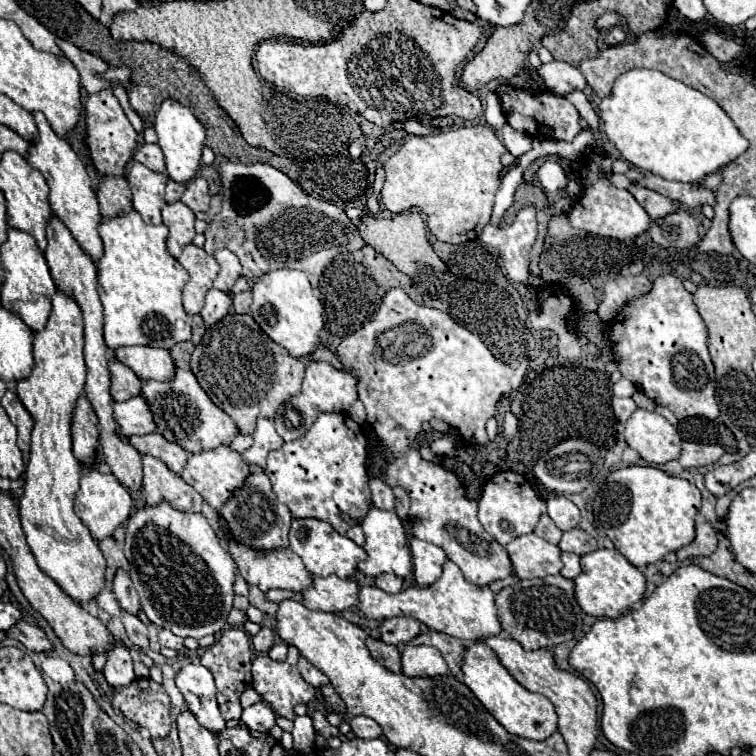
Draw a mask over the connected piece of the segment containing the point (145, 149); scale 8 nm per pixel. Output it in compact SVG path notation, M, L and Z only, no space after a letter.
M142 143L138 145L136 153L134 153L134 159L148 165L150 169L158 171L158 173L166 173L164 169L164 155L162 155L162 149L154 143Z

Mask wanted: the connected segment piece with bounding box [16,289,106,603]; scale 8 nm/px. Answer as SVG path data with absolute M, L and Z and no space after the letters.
M56 289L52 297L52 313L48 317L48 323L42 331L34 331L34 367L32 373L26 379L16 381L16 393L24 407L30 411L34 417L36 425L32 431L32 451L30 459L26 463L26 485L24 485L24 495L20 499L20 517L22 517L22 529L26 533L28 545L36 557L36 563L44 573L48 573L70 597L74 597L80 603L88 603L92 597L98 595L98 591L104 587L104 557L92 539L90 531L82 525L80 517L74 513L74 493L80 489L80 471L82 465L72 453L72 437L70 437L70 419L72 419L72 409L76 405L76 399L84 393L84 381L86 381L86 363L82 355L84 347L84 319L80 305L76 299L62 291Z

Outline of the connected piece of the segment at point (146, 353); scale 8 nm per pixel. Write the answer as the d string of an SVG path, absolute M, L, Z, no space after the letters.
M130 345L130 347L118 347L114 349L114 359L136 371L142 381L156 379L164 381L174 375L174 361L168 351L158 347L146 347L146 345Z

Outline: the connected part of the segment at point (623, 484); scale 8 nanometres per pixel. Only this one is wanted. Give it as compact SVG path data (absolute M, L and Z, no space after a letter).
M624 467L608 475L604 489L594 499L594 525L606 537L612 539L614 547L634 565L646 567L664 559L666 553L678 551L694 539L694 517L700 511L700 491L686 479L666 475L656 467Z

